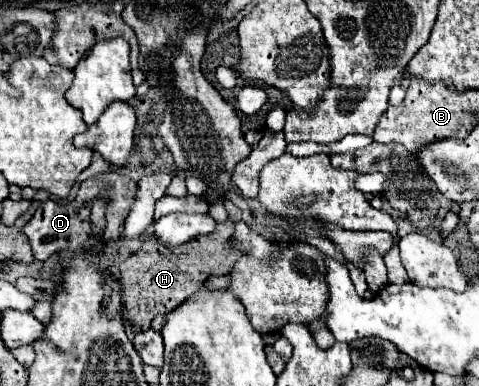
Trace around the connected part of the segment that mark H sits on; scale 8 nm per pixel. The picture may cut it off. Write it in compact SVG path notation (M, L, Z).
M234 221L218 223L214 233L194 237L192 241L178 247L166 247L164 243L158 243L154 235L150 235L144 245L120 265L120 285L126 321L140 331L148 331L150 321L156 315L166 315L170 313L170 309L176 309L186 299L186 295L198 291L208 277L230 273L232 265L238 261L238 257L242 257L242 251L230 247L232 233Z

